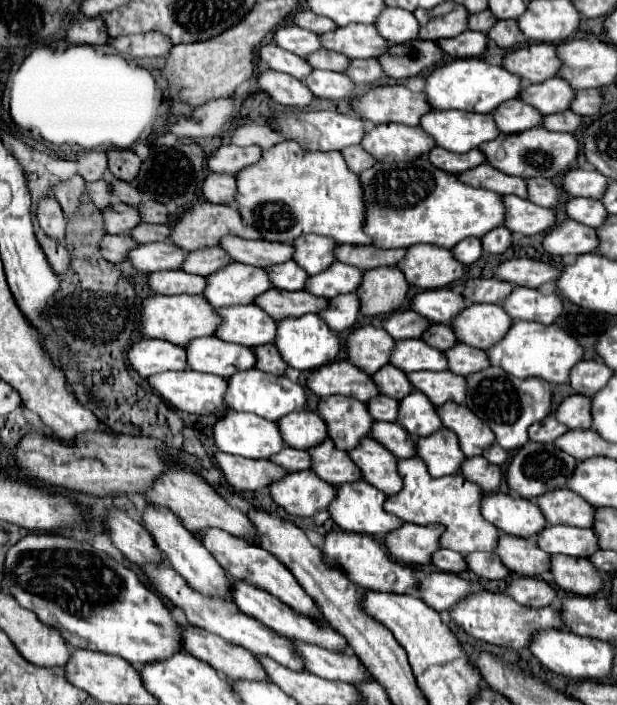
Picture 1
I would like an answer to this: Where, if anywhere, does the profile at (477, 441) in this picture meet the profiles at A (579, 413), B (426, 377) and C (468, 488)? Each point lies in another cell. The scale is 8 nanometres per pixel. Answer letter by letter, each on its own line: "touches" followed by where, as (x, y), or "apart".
A: apart
B: touches (452, 402)
C: apart

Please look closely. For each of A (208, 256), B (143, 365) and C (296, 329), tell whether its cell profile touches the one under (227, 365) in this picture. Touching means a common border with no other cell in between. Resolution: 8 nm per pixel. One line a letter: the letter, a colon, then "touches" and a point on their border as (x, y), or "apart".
A: apart
B: touches (187, 357)
C: apart

